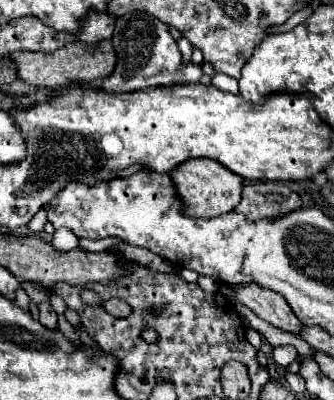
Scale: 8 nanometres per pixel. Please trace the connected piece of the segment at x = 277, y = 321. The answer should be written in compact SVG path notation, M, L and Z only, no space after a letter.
M231 286L231 290L233 290L231 296L233 304L245 304L259 318L267 320L269 324L281 330L293 334L301 330L301 322L297 322L297 316L289 308L285 298L281 298L281 294L277 294L275 290L261 290L261 286L239 286L239 288Z

